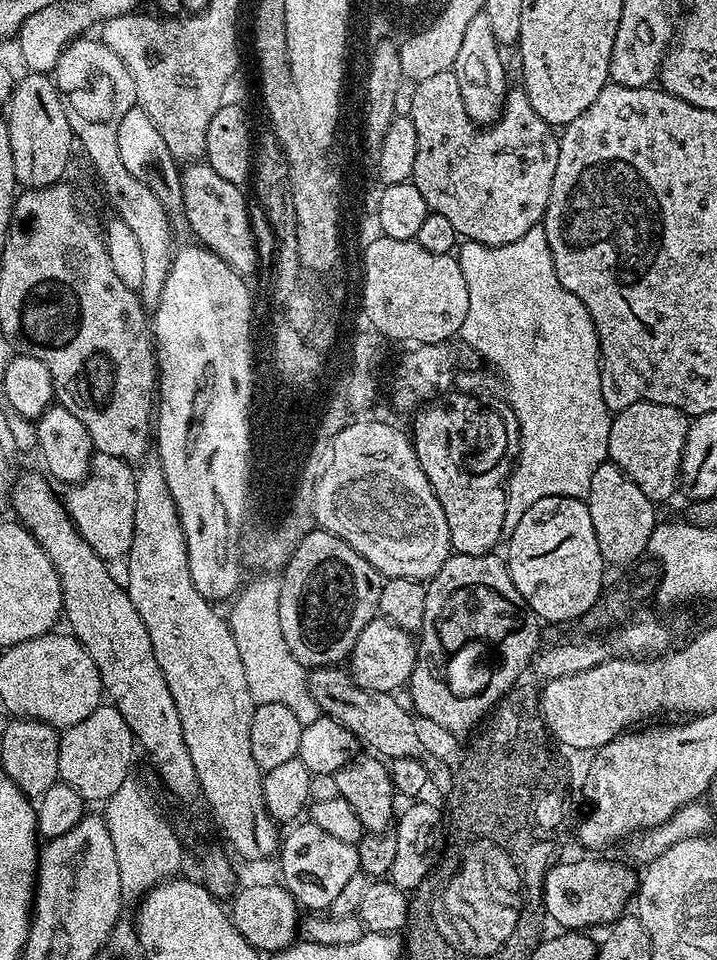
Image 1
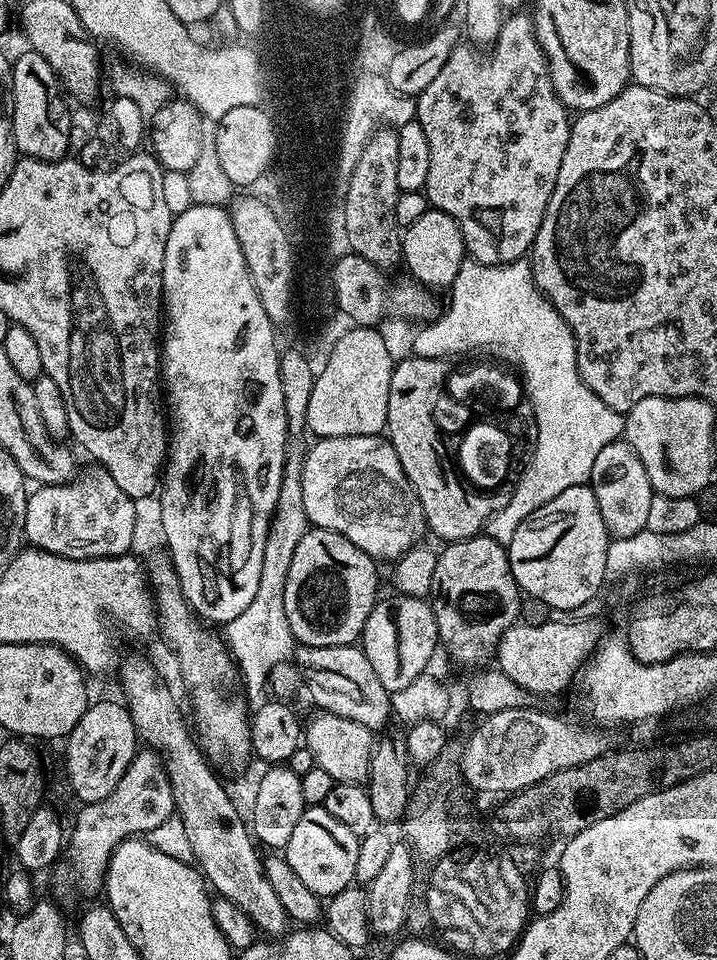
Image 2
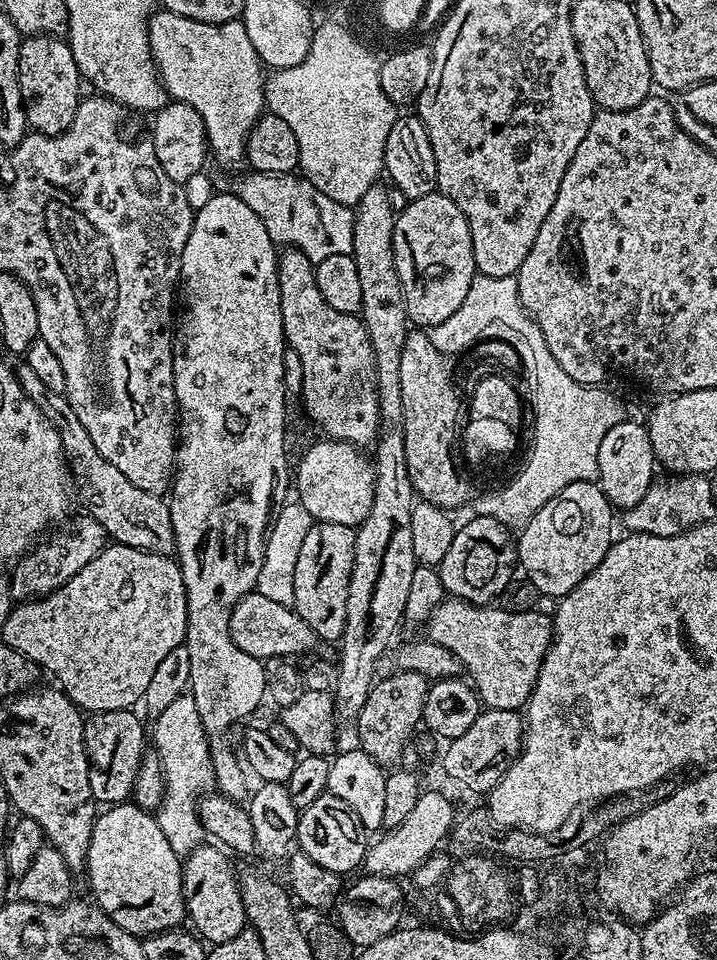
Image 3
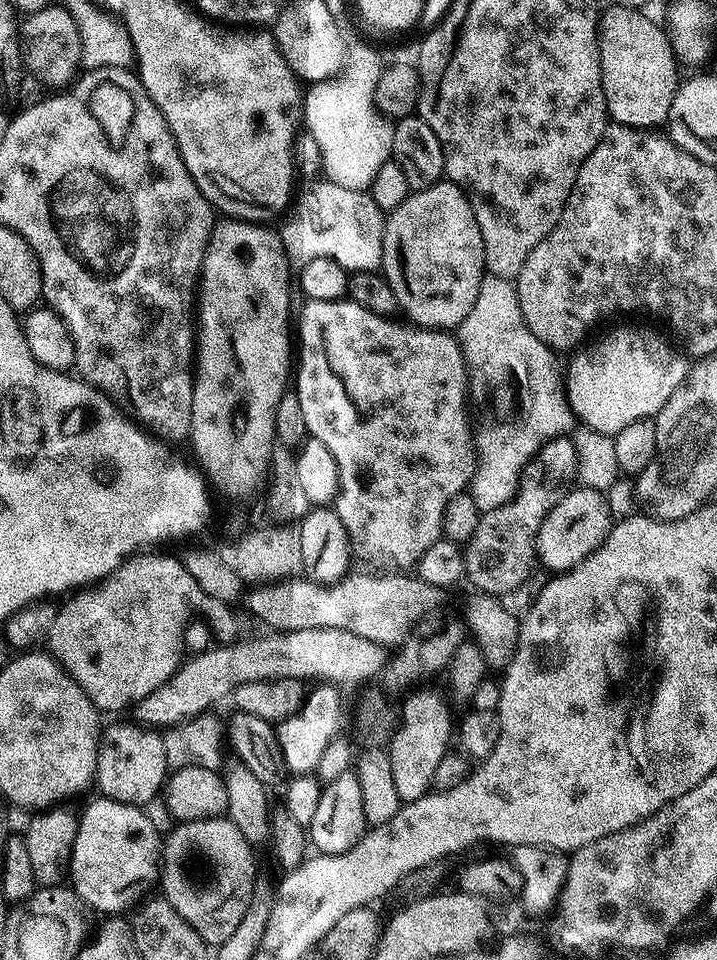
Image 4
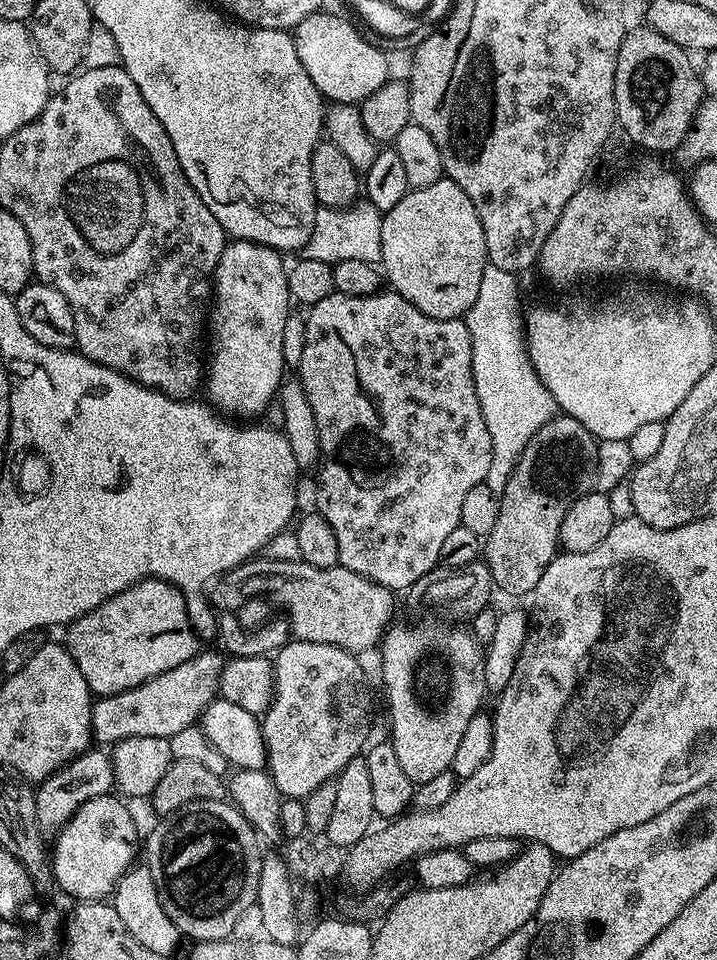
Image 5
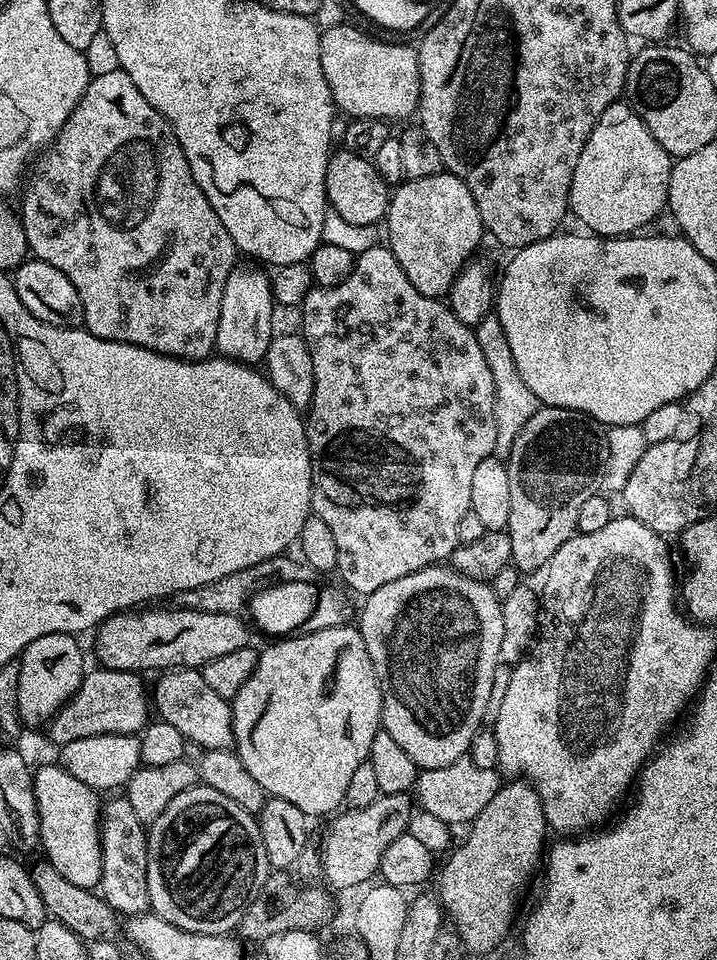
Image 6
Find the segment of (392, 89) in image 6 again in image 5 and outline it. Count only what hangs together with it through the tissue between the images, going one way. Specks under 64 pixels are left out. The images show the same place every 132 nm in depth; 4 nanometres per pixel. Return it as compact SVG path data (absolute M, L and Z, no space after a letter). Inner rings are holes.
M315 12L296 24L294 39L298 58L302 58L302 66L306 66L310 82L314 82L325 101L356 106L387 82L390 72L382 47L366 42L359 27L348 19L347 15Z

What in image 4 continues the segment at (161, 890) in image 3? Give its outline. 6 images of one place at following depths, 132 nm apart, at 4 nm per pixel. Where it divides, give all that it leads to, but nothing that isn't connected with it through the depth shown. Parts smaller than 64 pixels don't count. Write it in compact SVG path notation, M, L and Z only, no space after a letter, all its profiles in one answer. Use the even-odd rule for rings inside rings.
M107 798L99 799L90 801L84 813L80 812L78 816L80 825L74 838L70 887L89 909L108 912L104 914L124 914L128 907L131 909L139 905L151 893L148 891L152 887L157 887L162 863L162 836L156 833L156 824L144 813L147 811L143 807Z

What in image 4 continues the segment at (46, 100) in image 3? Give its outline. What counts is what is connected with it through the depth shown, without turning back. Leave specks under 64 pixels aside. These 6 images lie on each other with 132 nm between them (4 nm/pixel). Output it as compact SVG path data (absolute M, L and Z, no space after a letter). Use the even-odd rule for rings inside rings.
M53 6L46 10L27 13L20 29L22 64L36 80L41 80L48 90L64 90L77 79L80 63L80 39L78 28L66 9Z

